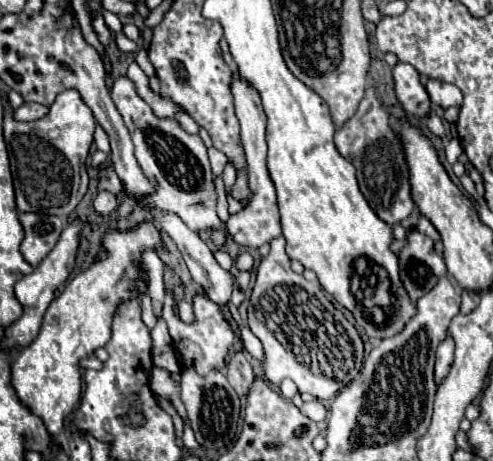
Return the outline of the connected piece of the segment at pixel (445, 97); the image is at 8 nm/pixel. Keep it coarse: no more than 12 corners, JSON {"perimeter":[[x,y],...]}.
{"perimeter":[[428,79],[432,103],[460,107],[462,93],[452,83]]}

